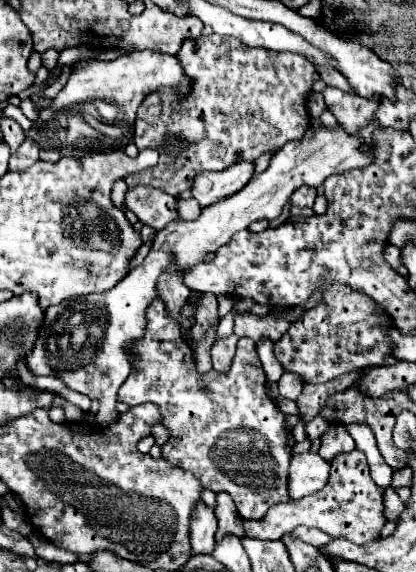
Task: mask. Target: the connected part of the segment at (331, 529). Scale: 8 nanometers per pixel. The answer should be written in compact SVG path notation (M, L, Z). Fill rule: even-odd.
M352 450L350 454L340 454L332 460L328 484L320 492L308 494L294 502L276 504L266 512L262 520L244 520L244 530L246 536L252 538L278 540L282 534L292 532L296 526L308 526L336 538L346 538L354 544L366 544L378 538L378 532L386 524L382 496L384 490L378 488L370 478L366 456L360 450Z

